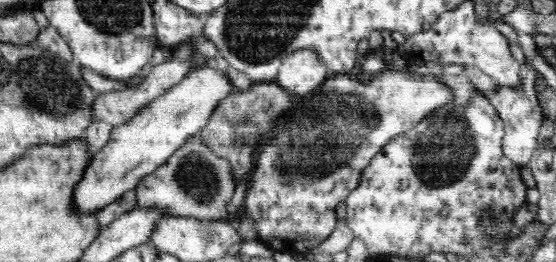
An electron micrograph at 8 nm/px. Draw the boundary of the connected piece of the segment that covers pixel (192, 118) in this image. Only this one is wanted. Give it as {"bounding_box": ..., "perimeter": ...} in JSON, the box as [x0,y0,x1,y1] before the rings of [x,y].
{"bounding_box":[75,68,231,213],"perimeter":[[[211,68],[187,71],[181,82],[141,107],[129,122],[113,127],[107,144],[95,152],[91,165],[75,190],[79,211],[84,213],[99,209],[101,212],[127,190],[136,187],[143,177],[165,165],[177,149],[207,126],[213,110],[231,95],[229,92],[231,84],[223,72]]]}

